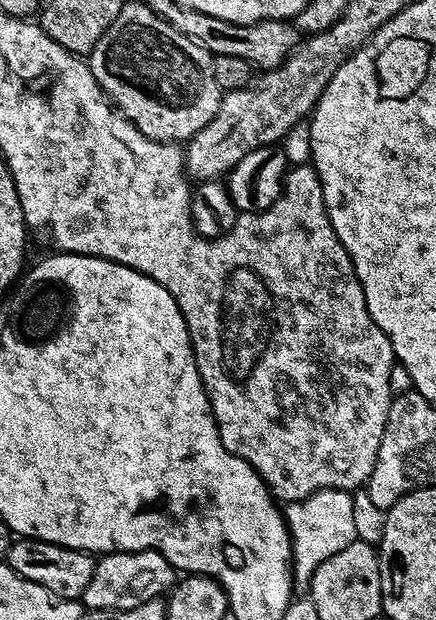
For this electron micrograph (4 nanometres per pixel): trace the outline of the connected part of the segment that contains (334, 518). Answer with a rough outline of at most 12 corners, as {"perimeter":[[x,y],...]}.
{"perimeter":[[349,491],[285,505],[295,589],[359,539]]}

